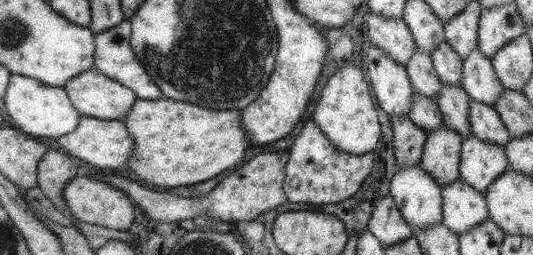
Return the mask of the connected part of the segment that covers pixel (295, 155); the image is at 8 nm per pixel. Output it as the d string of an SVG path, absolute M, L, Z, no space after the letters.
M306 121L290 149L283 191L290 203L336 203L353 197L372 171L374 152L354 155L334 147L316 122Z

